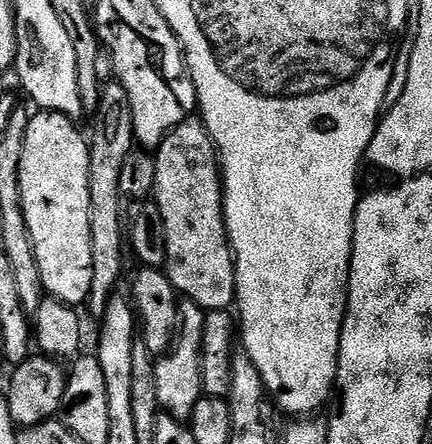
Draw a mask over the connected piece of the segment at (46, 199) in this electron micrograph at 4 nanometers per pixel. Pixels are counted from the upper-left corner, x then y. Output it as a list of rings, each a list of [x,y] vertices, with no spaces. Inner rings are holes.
[[[35,112],[24,135],[20,155],[20,199],[26,226],[36,251],[42,286],[51,298],[63,304],[82,307],[92,291],[92,238],[89,235],[89,153],[87,138],[77,129],[75,118],[59,113]]]

